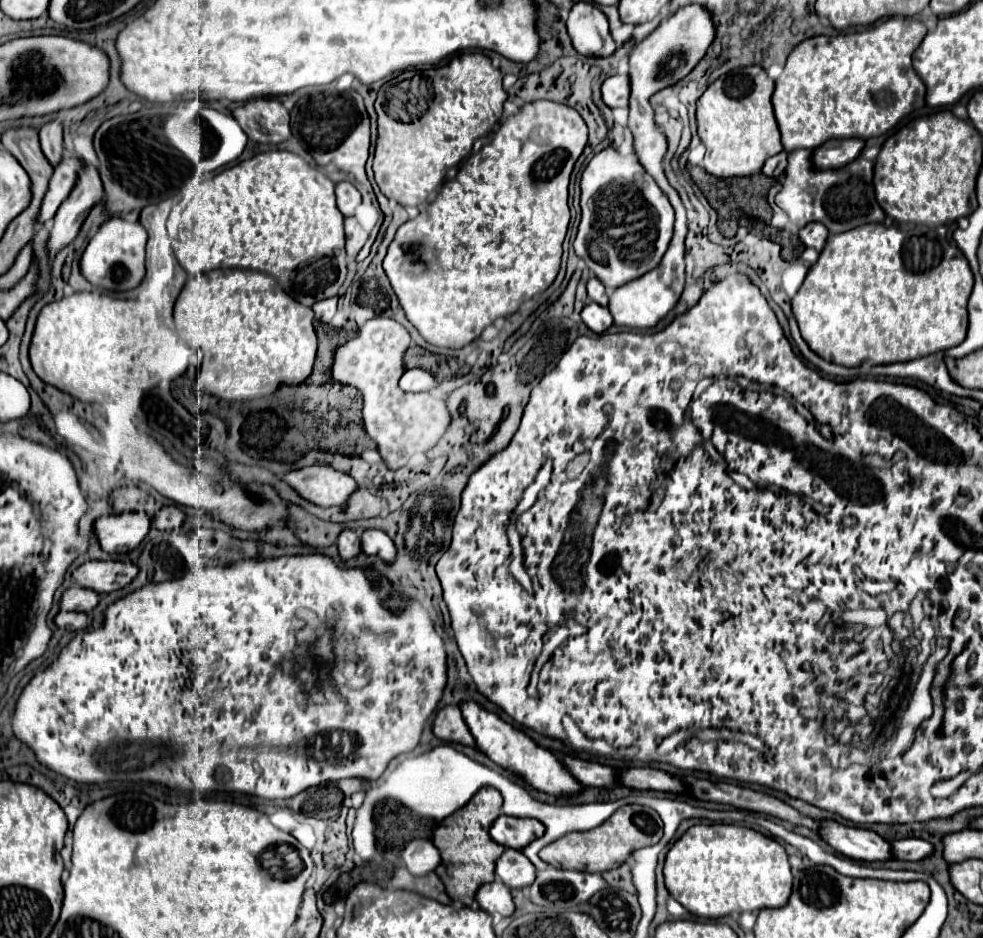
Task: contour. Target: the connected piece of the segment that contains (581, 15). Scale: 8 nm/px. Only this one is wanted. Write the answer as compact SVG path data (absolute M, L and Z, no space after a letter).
M592 2L574 4L568 16L568 36L572 46L582 56L610 56L616 44L608 30L606 14Z

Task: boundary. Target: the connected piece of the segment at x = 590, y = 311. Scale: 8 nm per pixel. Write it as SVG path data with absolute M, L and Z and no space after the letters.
M594 302L586 304L586 306L582 308L580 316L582 316L582 322L584 322L590 330L594 330L596 334L602 334L606 328L610 328L610 326L614 324L608 308L602 308L600 304L594 304Z

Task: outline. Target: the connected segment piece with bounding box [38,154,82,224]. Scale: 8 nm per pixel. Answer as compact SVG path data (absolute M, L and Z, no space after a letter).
M64 154L60 164L54 168L54 174L50 178L46 196L42 198L42 208L38 210L38 224L44 224L46 220L54 218L58 206L68 198L70 190L76 184L76 176L78 176L80 164L82 162L78 162L76 156Z

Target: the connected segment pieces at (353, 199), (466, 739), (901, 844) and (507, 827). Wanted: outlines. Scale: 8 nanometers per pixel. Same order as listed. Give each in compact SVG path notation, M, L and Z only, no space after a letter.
M350 182L336 184L336 204L338 204L338 210L342 212L342 216L352 216L360 202L362 202L360 192Z
M446 706L436 714L434 734L444 742L456 742L456 744L476 748L474 736L470 734L468 724L458 706Z
M906 838L890 842L898 860L924 860L934 854L934 846L920 838Z
M500 816L490 828L490 836L498 844L506 848L514 848L514 850L522 850L524 846L528 846L532 840L540 838L542 834L544 834L544 824L532 818Z

